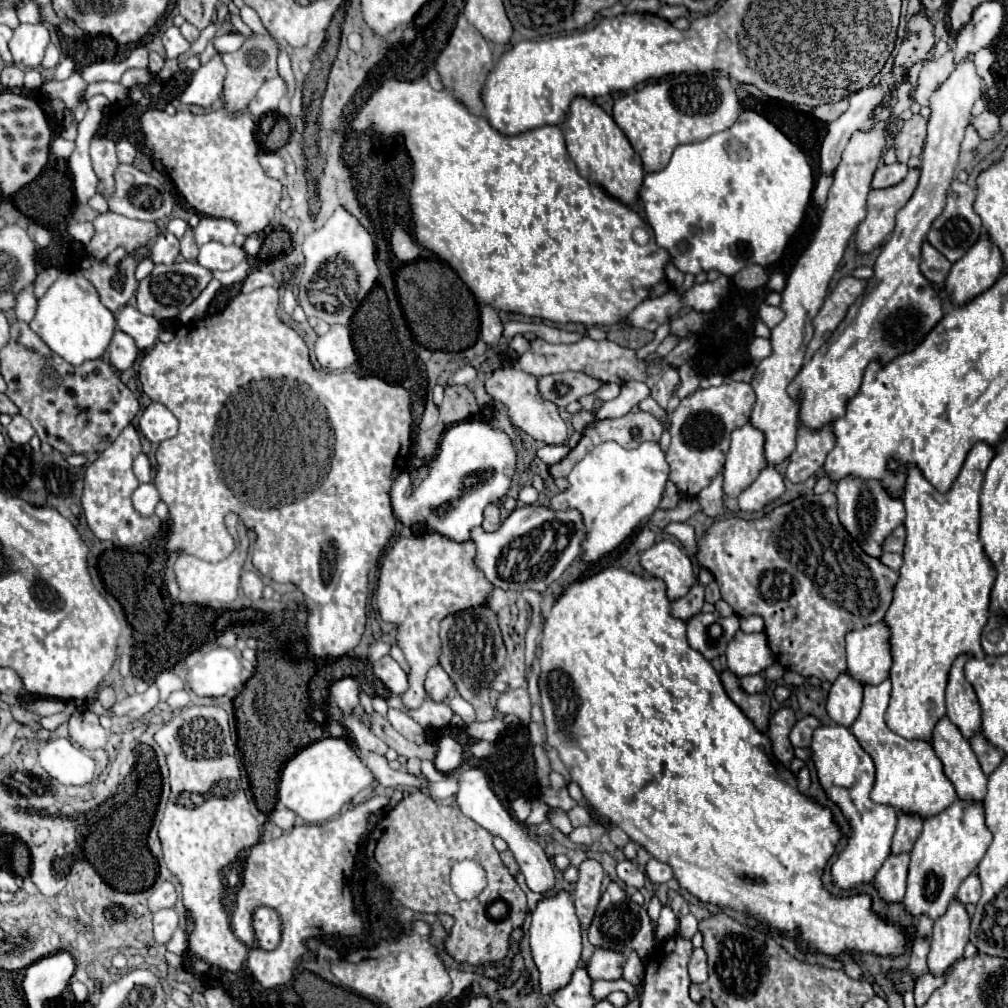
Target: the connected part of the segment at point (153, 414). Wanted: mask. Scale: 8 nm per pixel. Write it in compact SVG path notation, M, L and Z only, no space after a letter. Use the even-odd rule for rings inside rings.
M152 402L142 412L138 426L140 426L142 434L154 444L160 444L162 440L168 440L168 438L176 436L176 432L178 432L176 416L164 404L158 404L158 402Z

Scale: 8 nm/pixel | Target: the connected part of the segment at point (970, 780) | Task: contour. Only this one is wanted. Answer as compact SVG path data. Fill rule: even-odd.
M942 716L932 732L932 746L944 764L946 776L952 780L958 798L984 800L986 774L982 772L978 758L974 756L970 742L958 732L958 726Z

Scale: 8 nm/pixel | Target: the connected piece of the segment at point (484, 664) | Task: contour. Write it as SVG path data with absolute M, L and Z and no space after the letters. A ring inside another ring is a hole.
M484 602L478 608L466 608L454 616L446 616L440 624L440 658L438 664L454 682L458 694L476 708L480 720L492 720L494 708L490 706L490 684L496 674L506 664L506 646L498 626L498 614L490 608L490 602Z

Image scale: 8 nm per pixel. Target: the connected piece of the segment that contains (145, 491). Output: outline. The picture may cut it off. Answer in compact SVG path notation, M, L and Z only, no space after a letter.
M148 482L148 484L140 484L136 490L134 490L134 494L132 494L132 504L134 504L134 508L142 514L142 516L150 516L150 514L154 514L154 506L158 504L158 490L156 490L156 486L152 484L152 482Z

